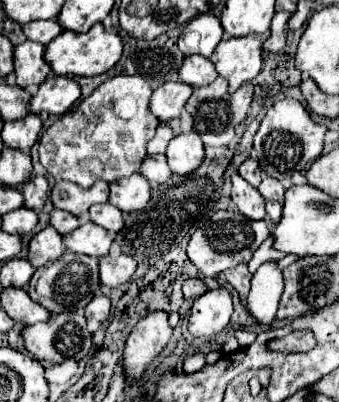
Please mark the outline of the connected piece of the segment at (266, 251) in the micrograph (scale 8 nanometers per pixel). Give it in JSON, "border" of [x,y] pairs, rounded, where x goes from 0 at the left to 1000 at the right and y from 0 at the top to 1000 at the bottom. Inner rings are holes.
{"border":[[[799,587],[799,592],[788,592],[788,597],[758,617],[758,627],[746,632],[746,642],[740,642],[735,657],[729,657],[740,682],[746,682],[782,647],[799,647],[799,642],[835,642],[835,637],[841,637],[841,627],[823,627],[823,622],[805,617],[805,602],[811,602],[811,597],[805,597],[805,587]]]}

